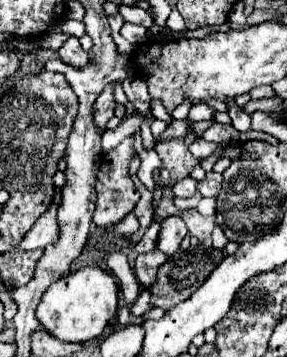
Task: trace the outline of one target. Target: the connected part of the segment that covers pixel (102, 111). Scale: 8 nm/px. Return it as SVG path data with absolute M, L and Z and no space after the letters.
M114 84L106 86L106 90L102 90L102 94L98 96L98 100L94 102L94 122L104 128L106 122L114 116L114 106L116 106L116 100L114 100Z

